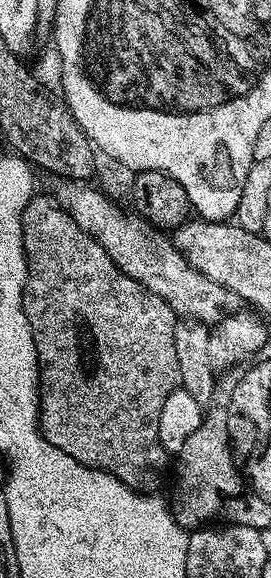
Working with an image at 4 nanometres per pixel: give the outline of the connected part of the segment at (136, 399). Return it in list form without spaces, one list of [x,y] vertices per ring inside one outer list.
[[[41,192],[34,193],[33,199],[23,208],[23,220],[21,221],[21,235],[25,245],[25,291],[23,300],[23,312],[27,316],[27,324],[31,324],[31,332],[37,349],[37,364],[41,375],[41,413],[39,415],[39,429],[42,436],[55,448],[59,448],[67,456],[71,456],[79,464],[89,467],[91,470],[102,470],[111,478],[117,478],[123,484],[127,484],[138,492],[160,491],[161,481],[165,478],[165,465],[170,465],[170,455],[165,453],[163,444],[159,440],[159,416],[163,412],[163,404],[167,396],[171,396],[173,390],[178,389],[181,381],[179,372],[179,359],[175,356],[175,328],[179,316],[163,299],[155,296],[143,284],[139,284],[127,276],[107,256],[103,250],[103,244],[99,244],[75,220],[62,208],[61,203],[49,198]]]

